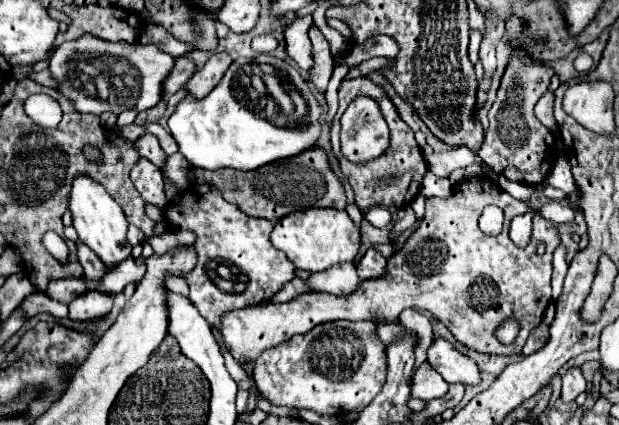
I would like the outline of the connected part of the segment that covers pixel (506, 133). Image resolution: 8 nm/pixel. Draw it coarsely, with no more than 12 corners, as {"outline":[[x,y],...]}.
{"outline":[[512,60],[488,112],[478,156],[508,180],[540,184],[554,166],[552,134],[534,116],[552,68]]}

